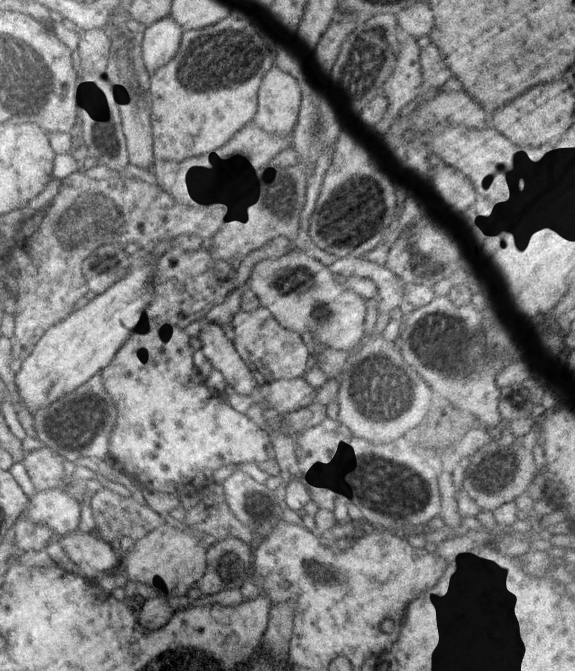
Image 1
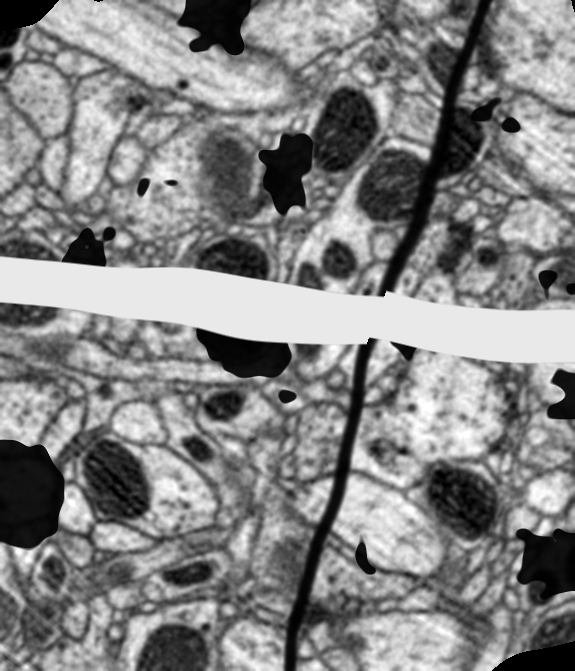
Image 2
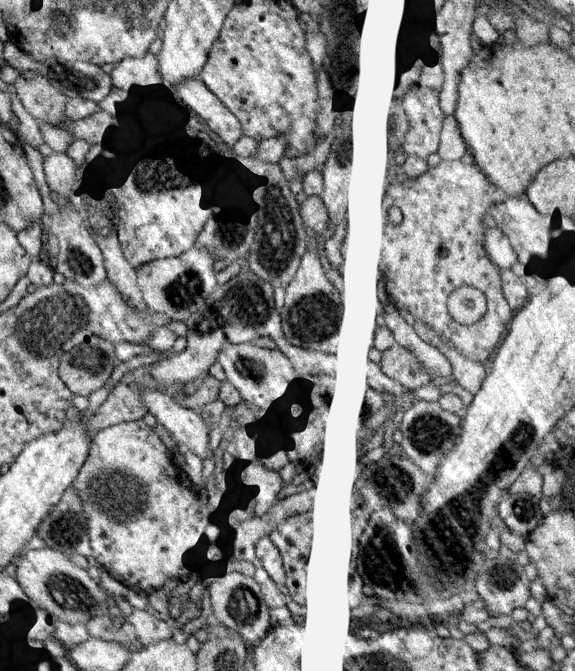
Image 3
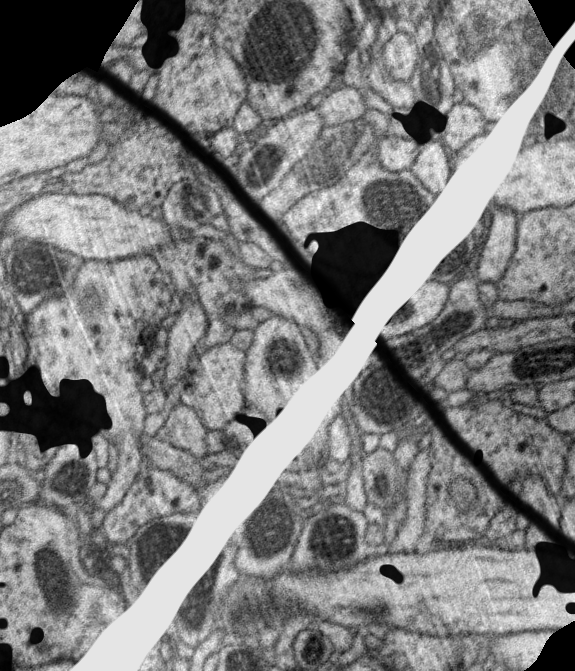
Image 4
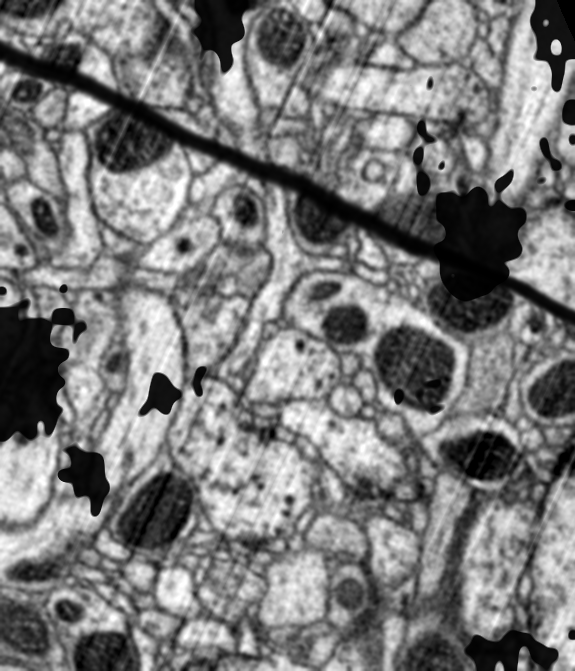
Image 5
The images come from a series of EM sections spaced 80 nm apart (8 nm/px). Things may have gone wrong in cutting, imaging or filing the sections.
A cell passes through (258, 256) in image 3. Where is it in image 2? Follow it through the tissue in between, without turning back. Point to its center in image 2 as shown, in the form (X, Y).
(102, 394)

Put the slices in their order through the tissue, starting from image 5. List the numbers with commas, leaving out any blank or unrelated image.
5, 2, 1, 4, 3

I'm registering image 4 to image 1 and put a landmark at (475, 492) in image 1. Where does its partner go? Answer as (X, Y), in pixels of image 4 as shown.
(223, 667)

